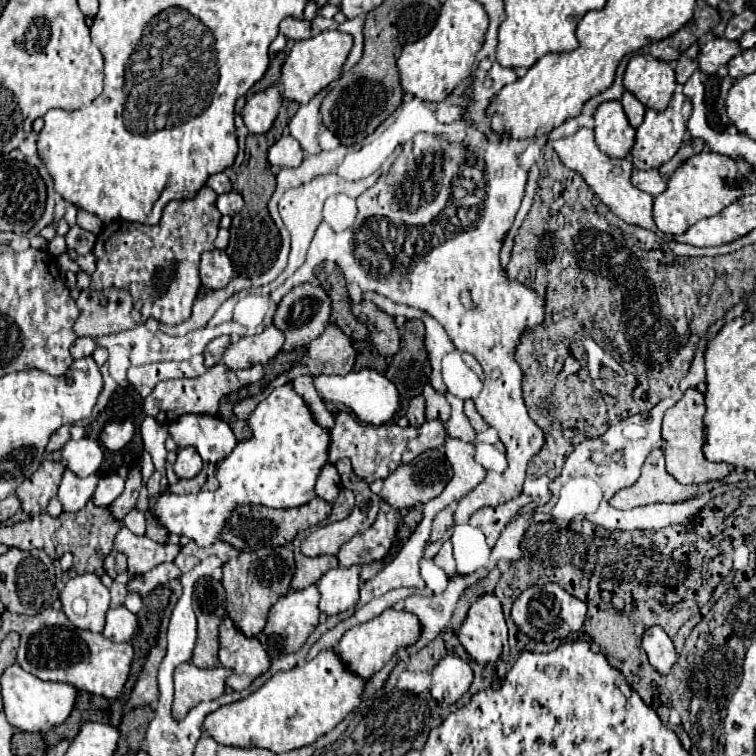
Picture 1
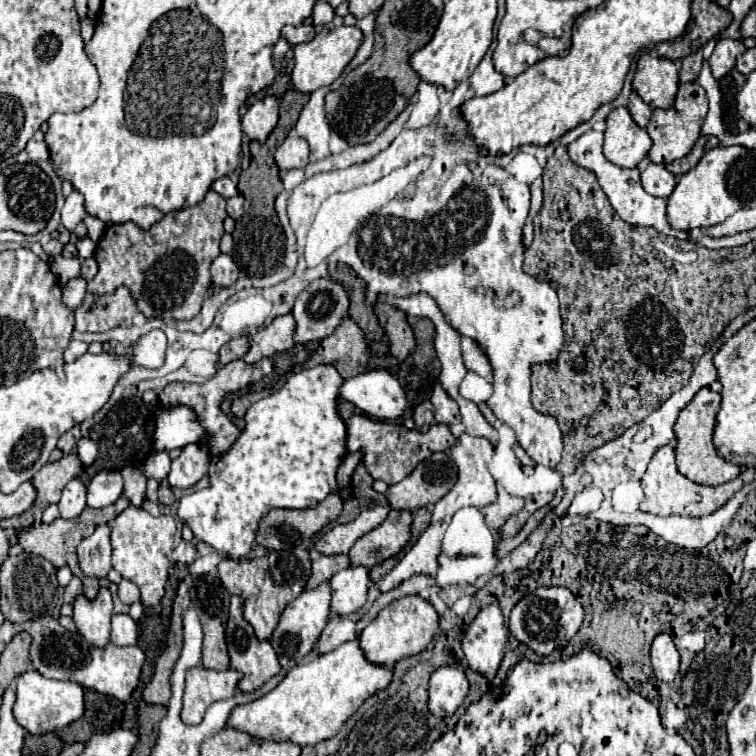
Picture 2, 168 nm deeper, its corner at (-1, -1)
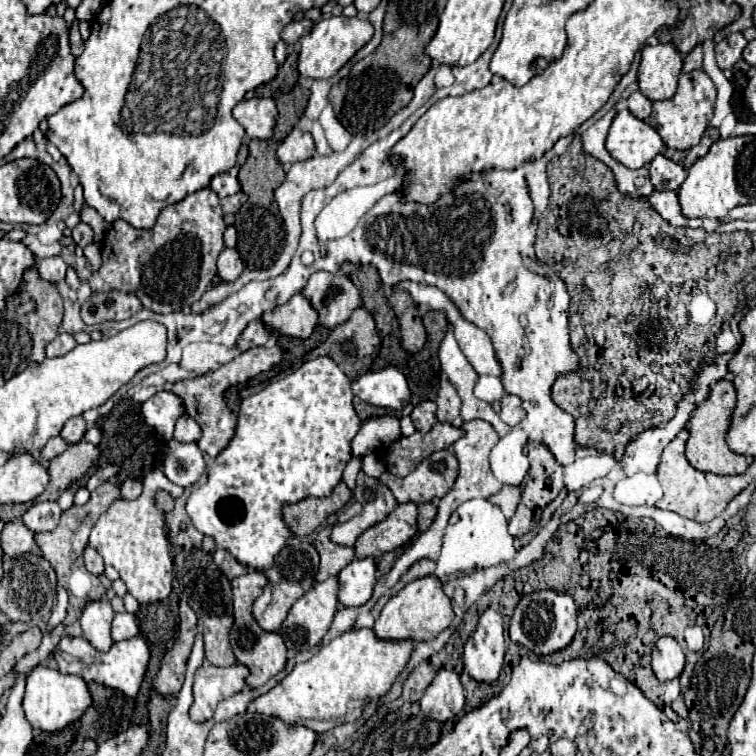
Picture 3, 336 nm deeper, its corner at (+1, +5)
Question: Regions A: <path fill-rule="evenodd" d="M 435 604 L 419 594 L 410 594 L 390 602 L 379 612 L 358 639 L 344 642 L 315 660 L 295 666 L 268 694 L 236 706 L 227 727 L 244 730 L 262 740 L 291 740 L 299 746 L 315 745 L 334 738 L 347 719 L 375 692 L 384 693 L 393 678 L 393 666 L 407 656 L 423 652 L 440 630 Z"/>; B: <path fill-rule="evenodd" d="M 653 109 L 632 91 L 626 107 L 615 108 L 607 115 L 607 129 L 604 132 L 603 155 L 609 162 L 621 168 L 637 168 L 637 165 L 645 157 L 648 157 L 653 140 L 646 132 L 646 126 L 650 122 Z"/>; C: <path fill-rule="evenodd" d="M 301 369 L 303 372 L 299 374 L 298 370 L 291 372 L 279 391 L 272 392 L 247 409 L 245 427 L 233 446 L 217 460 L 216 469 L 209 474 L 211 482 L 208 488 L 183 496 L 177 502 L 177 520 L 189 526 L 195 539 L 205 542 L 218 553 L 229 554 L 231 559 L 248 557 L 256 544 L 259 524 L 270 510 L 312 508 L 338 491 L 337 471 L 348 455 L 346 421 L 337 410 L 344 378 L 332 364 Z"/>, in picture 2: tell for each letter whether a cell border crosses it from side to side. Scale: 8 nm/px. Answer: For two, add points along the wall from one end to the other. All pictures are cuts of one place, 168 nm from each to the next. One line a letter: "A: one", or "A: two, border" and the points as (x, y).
A: two, border (358, 638), (362, 652), (371, 662), (387, 665), (392, 668)
B: two, border (626, 107), (632, 119), (640, 127), (645, 128)
C: one

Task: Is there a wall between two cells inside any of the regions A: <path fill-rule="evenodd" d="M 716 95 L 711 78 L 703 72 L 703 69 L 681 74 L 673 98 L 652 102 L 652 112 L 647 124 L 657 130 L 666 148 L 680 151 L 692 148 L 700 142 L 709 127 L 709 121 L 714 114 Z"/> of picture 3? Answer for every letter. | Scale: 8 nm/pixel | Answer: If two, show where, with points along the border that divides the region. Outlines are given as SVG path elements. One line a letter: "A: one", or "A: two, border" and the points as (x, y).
A: one

